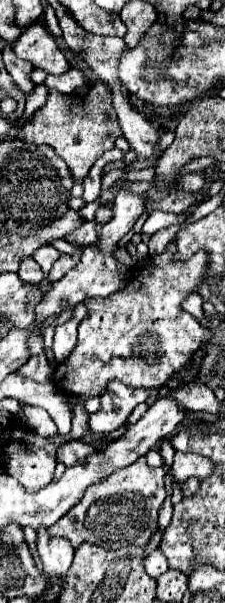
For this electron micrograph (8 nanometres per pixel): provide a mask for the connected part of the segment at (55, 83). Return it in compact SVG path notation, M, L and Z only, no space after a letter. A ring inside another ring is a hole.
M71 67L69 71L60 75L47 75L44 84L49 88L56 89L61 93L72 93L77 87L85 84L83 72L75 67Z

